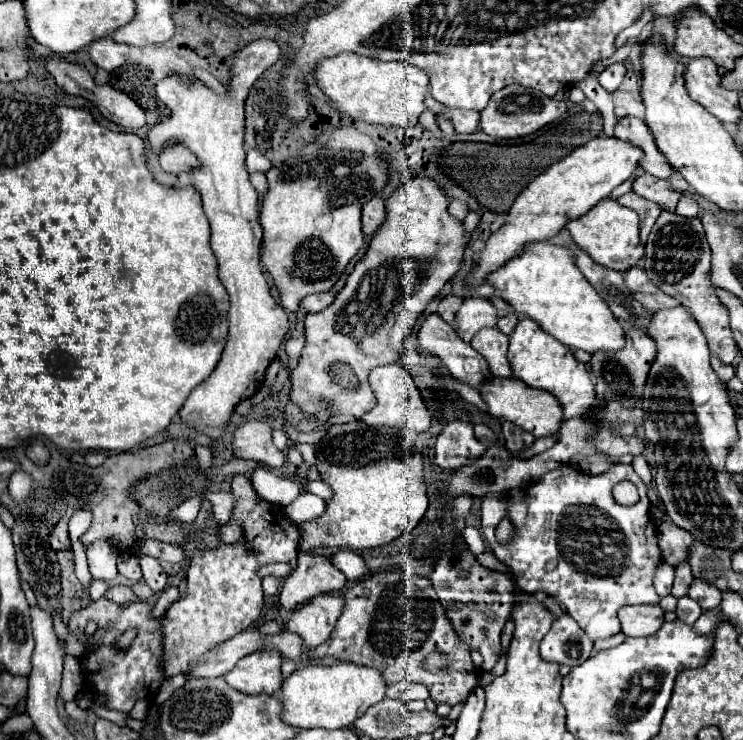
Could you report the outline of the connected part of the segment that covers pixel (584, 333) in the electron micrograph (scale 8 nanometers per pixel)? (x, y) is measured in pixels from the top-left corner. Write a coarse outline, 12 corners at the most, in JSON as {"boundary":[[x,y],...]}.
{"boundary":[[528,244],[492,272],[496,296],[574,350],[626,330],[570,248]]}

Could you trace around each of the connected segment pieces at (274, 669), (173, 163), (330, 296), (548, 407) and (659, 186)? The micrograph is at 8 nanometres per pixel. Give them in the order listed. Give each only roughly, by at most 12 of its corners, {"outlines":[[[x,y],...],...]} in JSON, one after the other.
{"outlines":[[[256,650],[224,674],[238,692],[276,694],[282,656]],[[180,142],[166,144],[158,156],[170,174],[190,172],[200,162]],[[334,290],[316,292],[300,302],[304,312],[320,312],[336,298]],[[494,378],[480,386],[492,416],[536,438],[564,422],[550,392]],[[650,174],[634,180],[634,192],[674,212],[682,192]]]}

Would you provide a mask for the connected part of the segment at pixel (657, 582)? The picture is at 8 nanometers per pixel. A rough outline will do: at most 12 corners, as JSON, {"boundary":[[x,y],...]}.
{"boundary":[[658,568],[654,588],[658,596],[668,596],[674,582],[674,568]]}

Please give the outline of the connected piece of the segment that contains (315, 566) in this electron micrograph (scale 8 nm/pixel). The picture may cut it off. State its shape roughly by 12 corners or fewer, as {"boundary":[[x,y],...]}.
{"boundary":[[298,552],[280,604],[296,608],[338,592],[346,576],[330,558]]}

